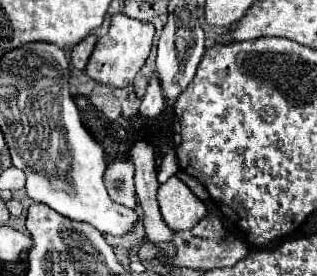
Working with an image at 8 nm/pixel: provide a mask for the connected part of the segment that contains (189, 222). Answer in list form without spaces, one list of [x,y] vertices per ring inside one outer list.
[[[175,175],[159,185],[159,207],[163,221],[173,231],[193,229],[207,213],[203,201],[197,199]]]

